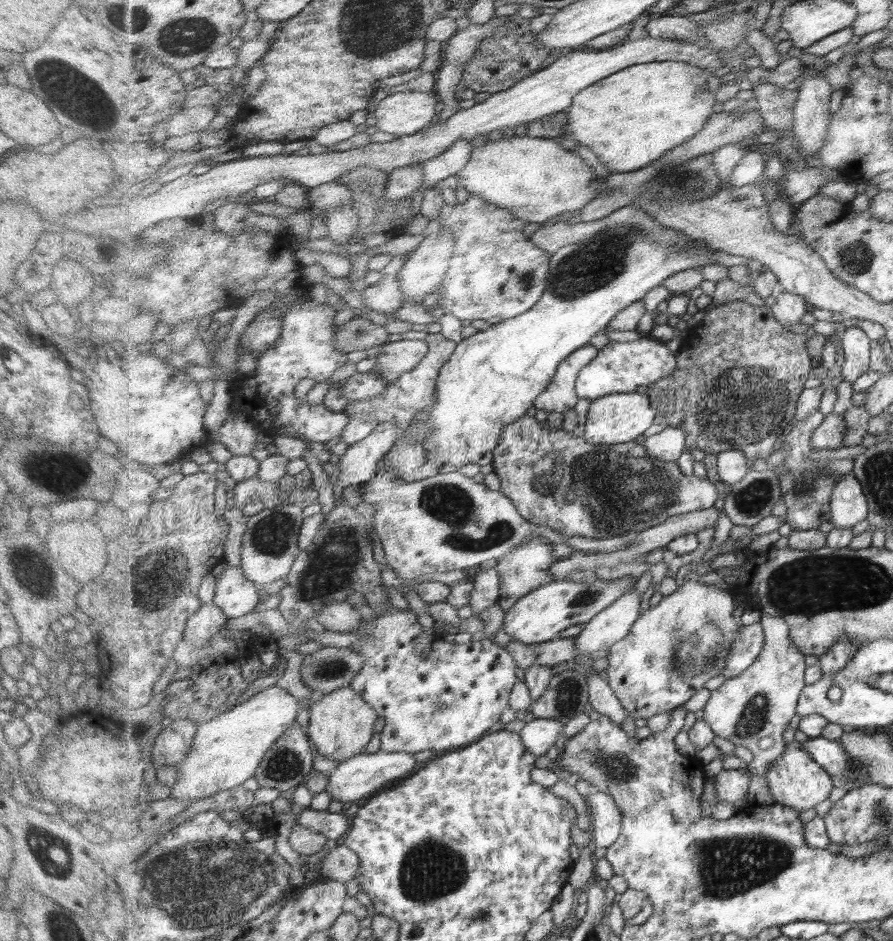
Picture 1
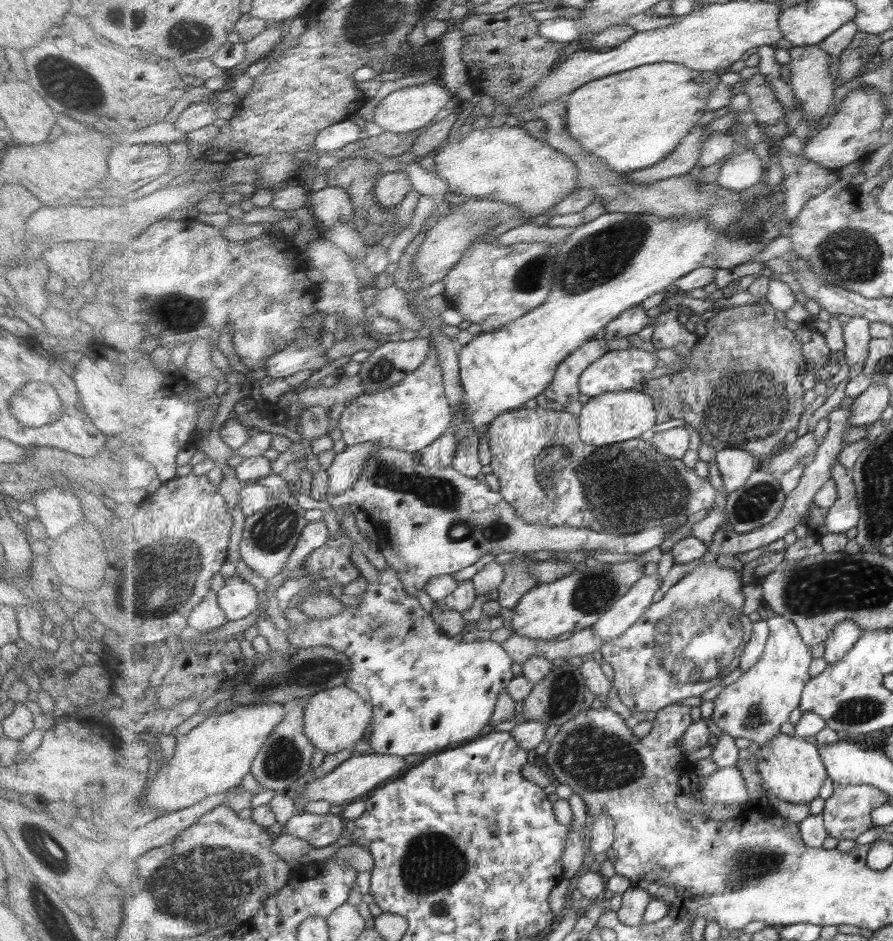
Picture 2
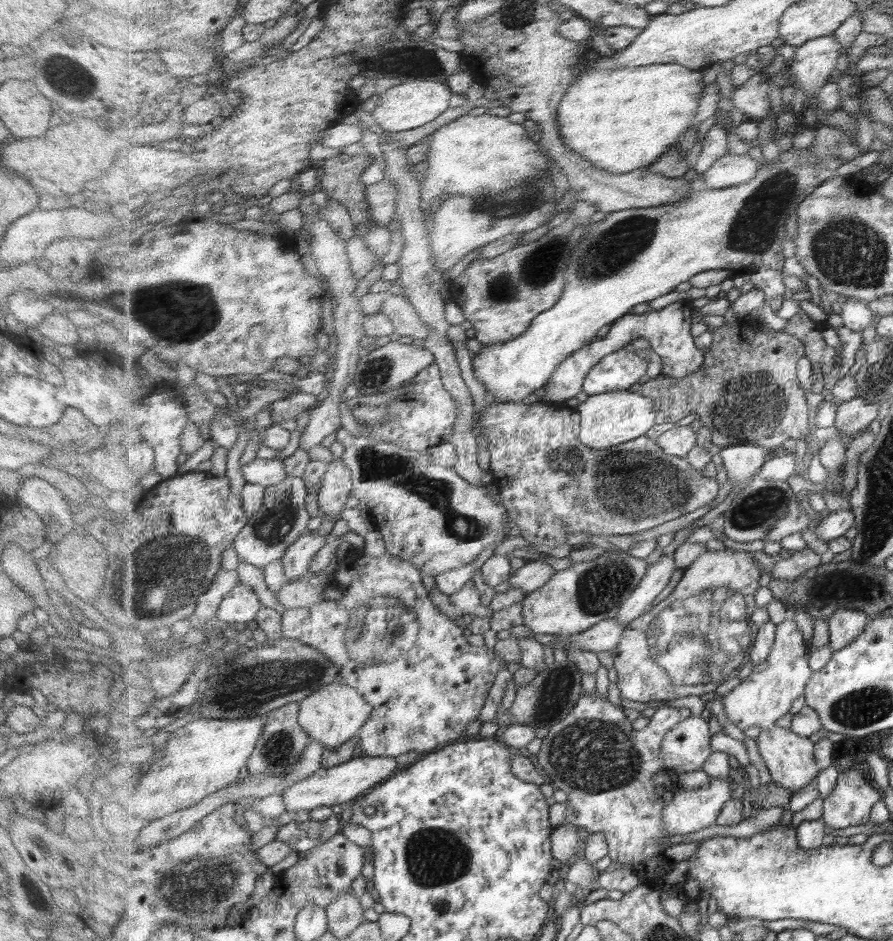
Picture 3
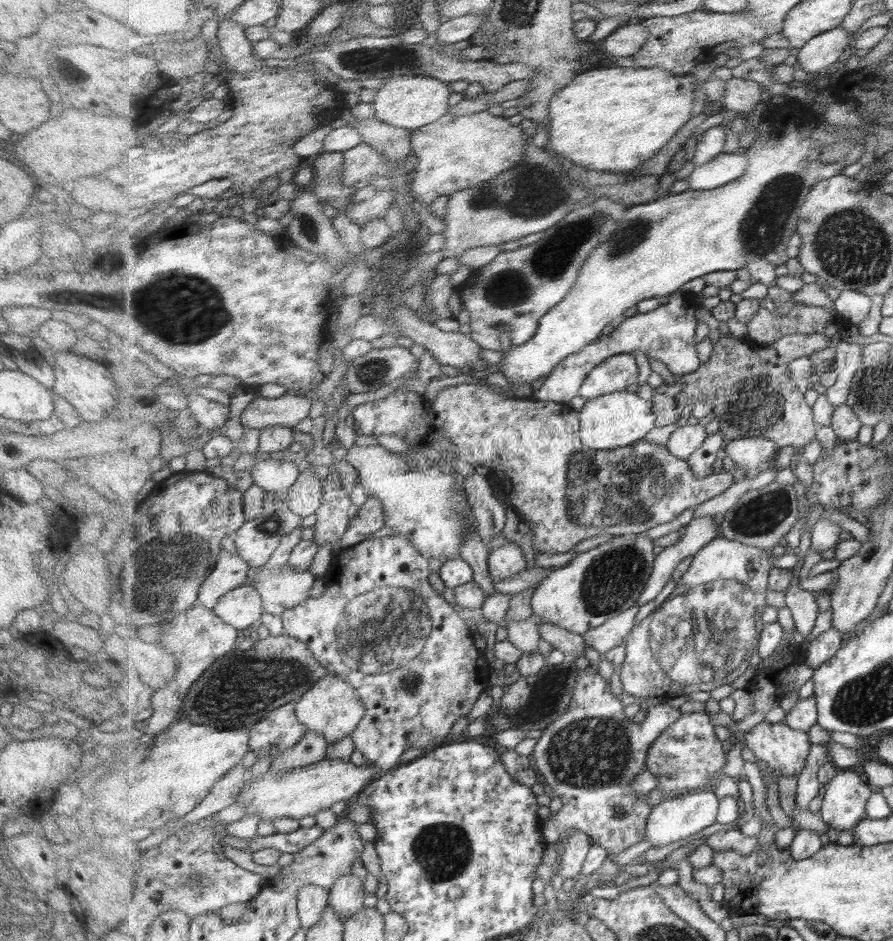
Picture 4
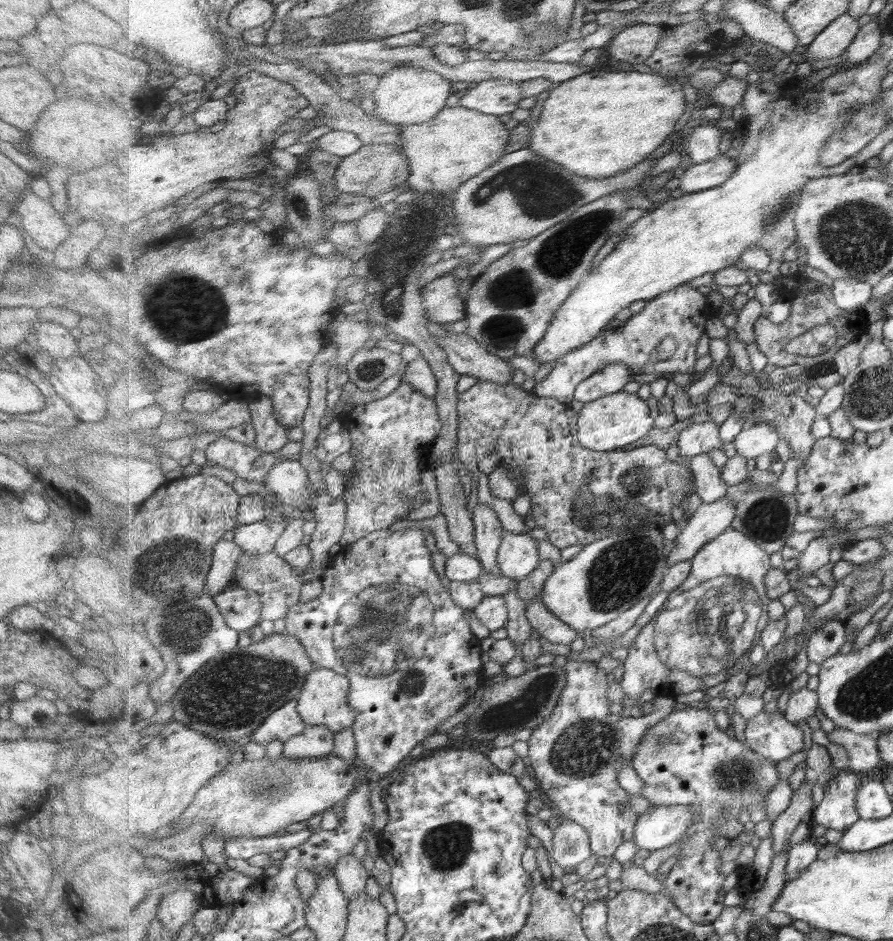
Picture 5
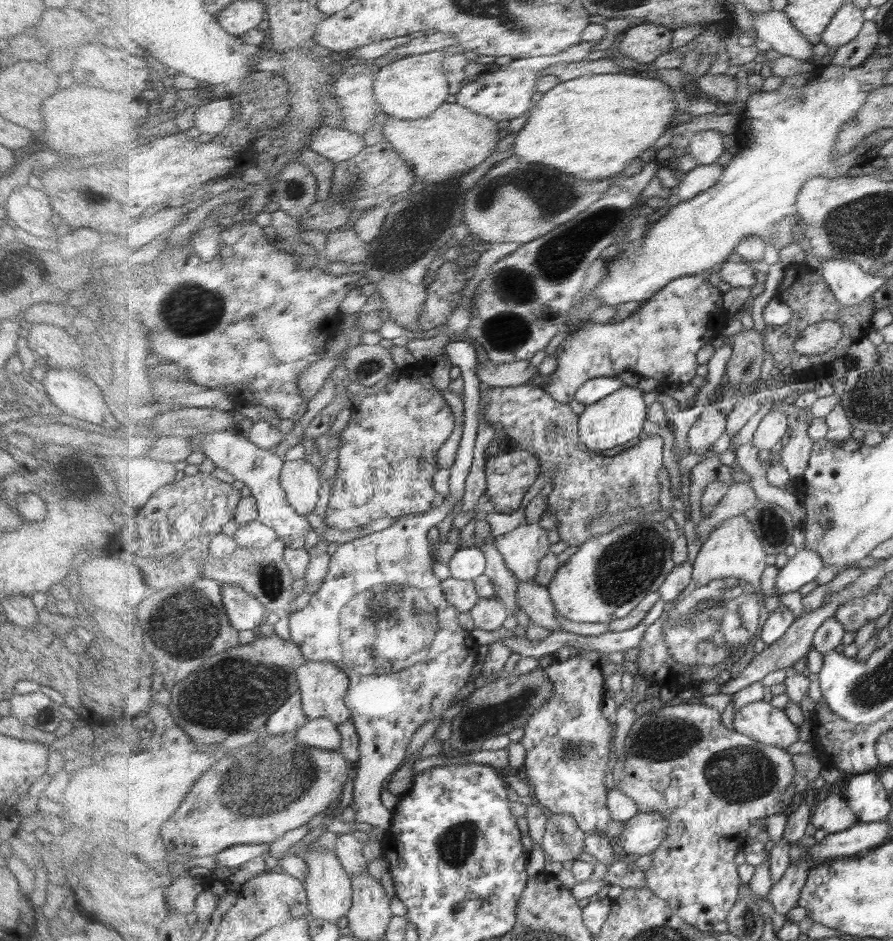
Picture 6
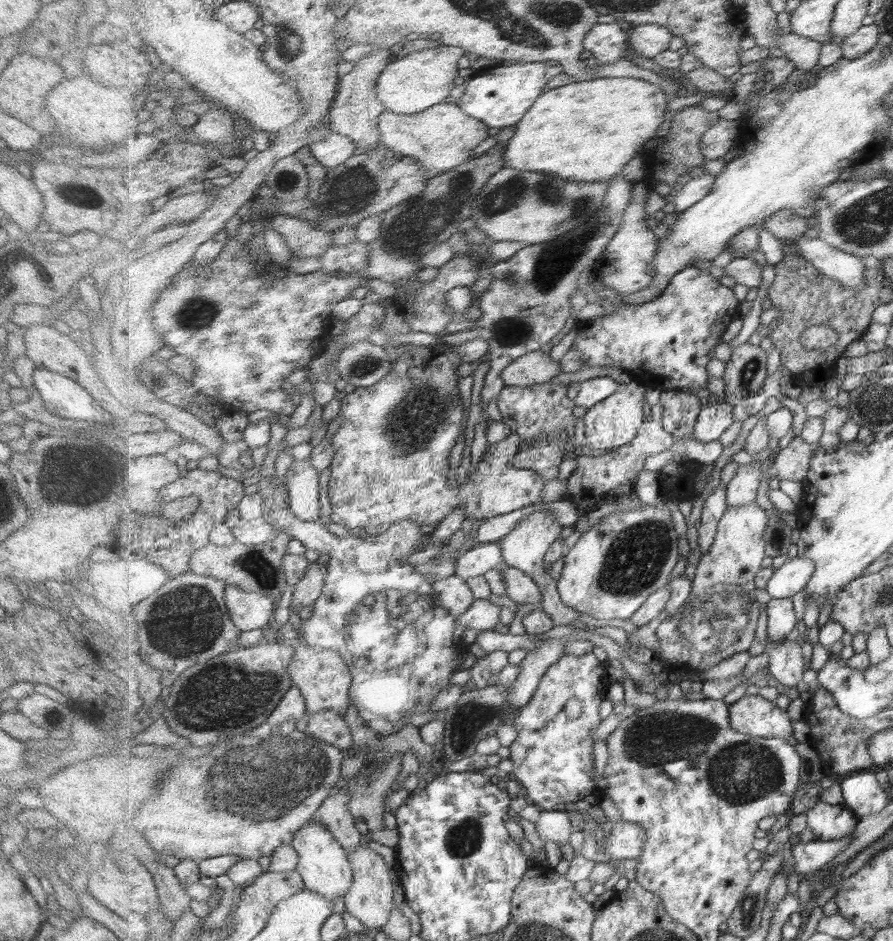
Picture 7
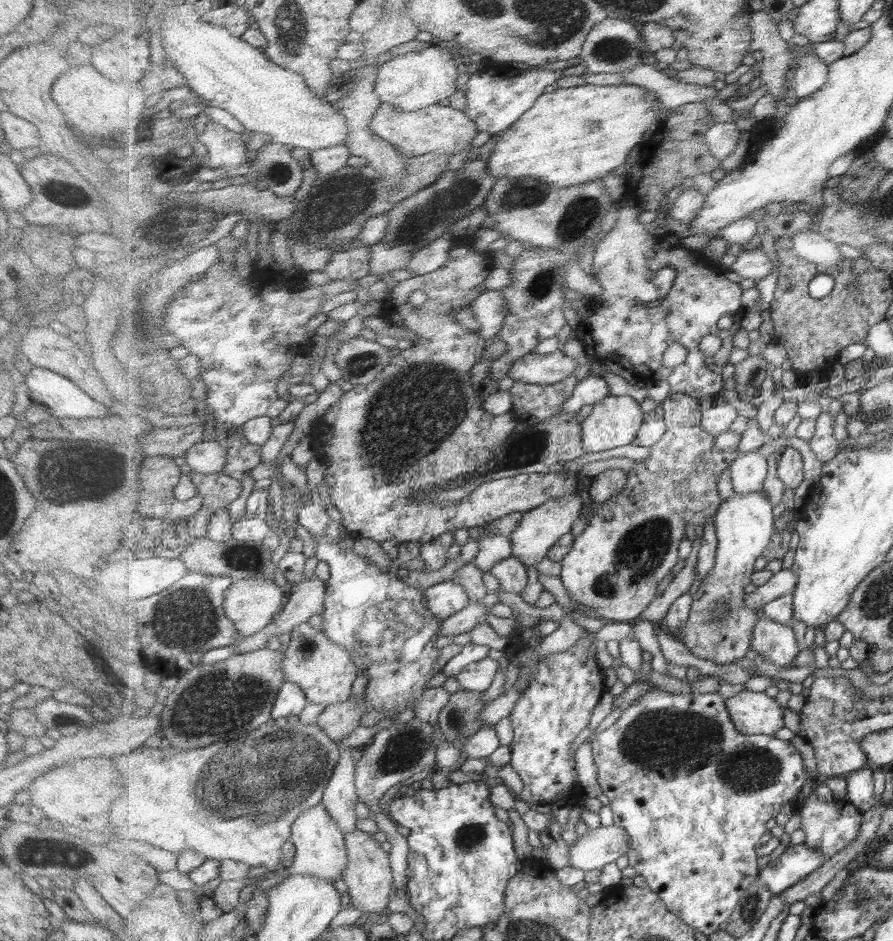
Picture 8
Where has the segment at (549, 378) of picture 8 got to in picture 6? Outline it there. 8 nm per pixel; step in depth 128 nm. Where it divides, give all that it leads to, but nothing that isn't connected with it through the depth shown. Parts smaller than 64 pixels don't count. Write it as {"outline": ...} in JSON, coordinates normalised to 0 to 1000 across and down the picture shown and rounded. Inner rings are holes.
{"outline":[[[548,382],[540,387],[534,386],[536,403],[549,411],[579,411],[592,408],[601,397],[601,390],[595,389],[595,383],[554,387]]]}

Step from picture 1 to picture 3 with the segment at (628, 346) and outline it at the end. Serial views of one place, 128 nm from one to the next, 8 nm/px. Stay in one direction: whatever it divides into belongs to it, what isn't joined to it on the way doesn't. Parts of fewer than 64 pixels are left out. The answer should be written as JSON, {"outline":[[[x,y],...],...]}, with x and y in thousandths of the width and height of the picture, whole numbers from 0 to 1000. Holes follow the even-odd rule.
{"outline":[[[686,374],[667,387],[654,404],[654,417],[658,421],[681,417],[702,416],[725,397],[727,385],[709,374]]]}

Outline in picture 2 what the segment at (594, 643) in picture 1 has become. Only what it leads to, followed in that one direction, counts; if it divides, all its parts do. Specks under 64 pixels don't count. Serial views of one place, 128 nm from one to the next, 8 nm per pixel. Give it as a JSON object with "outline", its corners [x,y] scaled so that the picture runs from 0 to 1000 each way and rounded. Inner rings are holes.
{"outline":[[[735,610],[722,611],[721,614],[703,629],[692,637],[682,650],[673,655],[673,659],[665,663],[666,675],[677,679],[697,677],[733,641],[733,631],[740,625],[740,617]]]}

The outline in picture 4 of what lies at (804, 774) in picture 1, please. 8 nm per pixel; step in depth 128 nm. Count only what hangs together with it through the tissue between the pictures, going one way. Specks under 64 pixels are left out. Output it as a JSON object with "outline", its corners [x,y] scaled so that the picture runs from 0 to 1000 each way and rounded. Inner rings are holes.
{"outline":[[[852,767],[835,781],[835,793],[848,808],[856,809],[869,825],[897,824],[909,795],[906,780],[872,767]]]}

